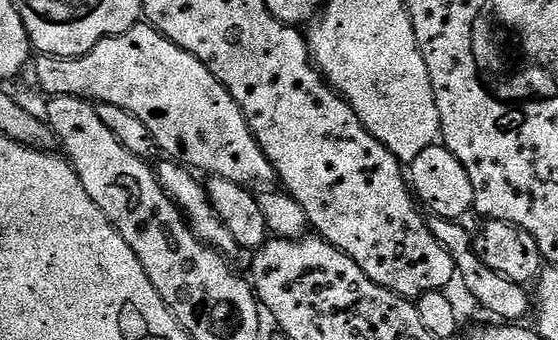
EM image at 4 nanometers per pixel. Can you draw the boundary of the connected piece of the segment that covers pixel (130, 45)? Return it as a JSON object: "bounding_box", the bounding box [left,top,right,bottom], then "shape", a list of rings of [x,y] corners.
{"bounding_box":[27,22,274,186],"shape":[[[138,22],[123,34],[108,36],[106,40],[99,41],[86,56],[34,55],[27,69],[28,76],[31,83],[37,84],[39,91],[46,92],[46,97],[77,96],[97,104],[119,106],[119,110],[135,114],[135,118],[139,118],[139,122],[151,130],[151,138],[155,138],[158,149],[165,152],[168,159],[176,160],[190,170],[227,178],[246,186],[265,186],[269,179],[274,179],[271,162],[263,154],[243,110],[239,110],[227,86],[223,86],[223,82],[219,82],[219,78],[215,78],[215,74],[211,74],[211,70],[207,70],[207,66],[199,62],[195,54],[187,54],[187,50],[175,46],[175,42],[148,23]]]}

